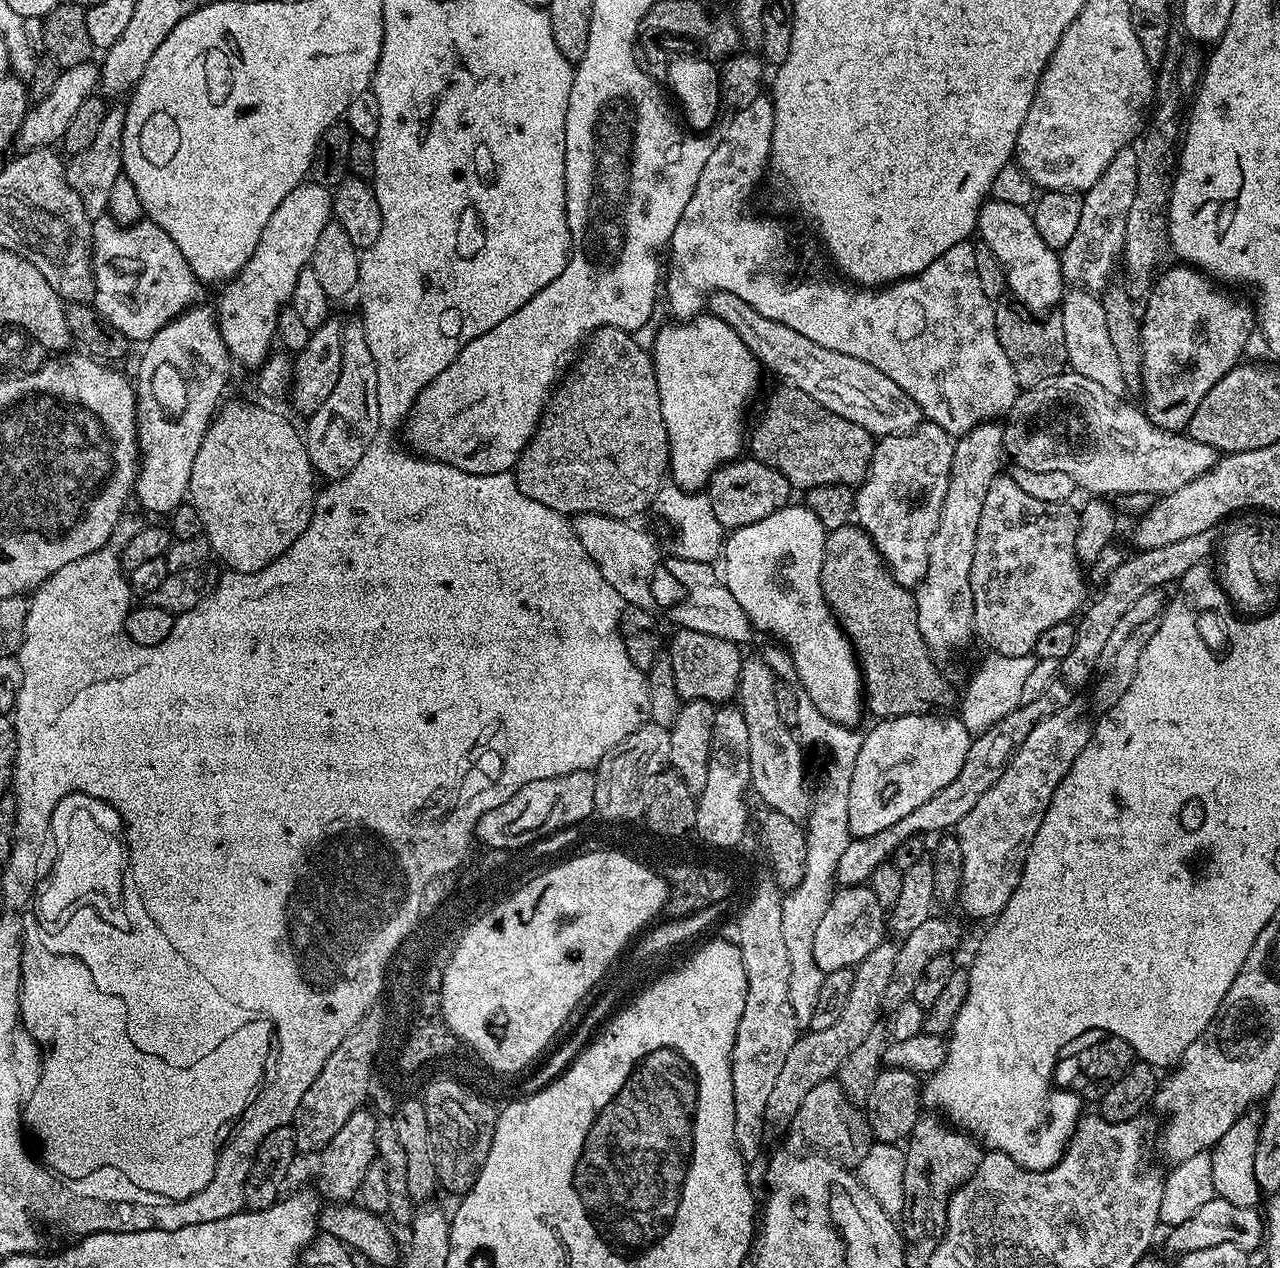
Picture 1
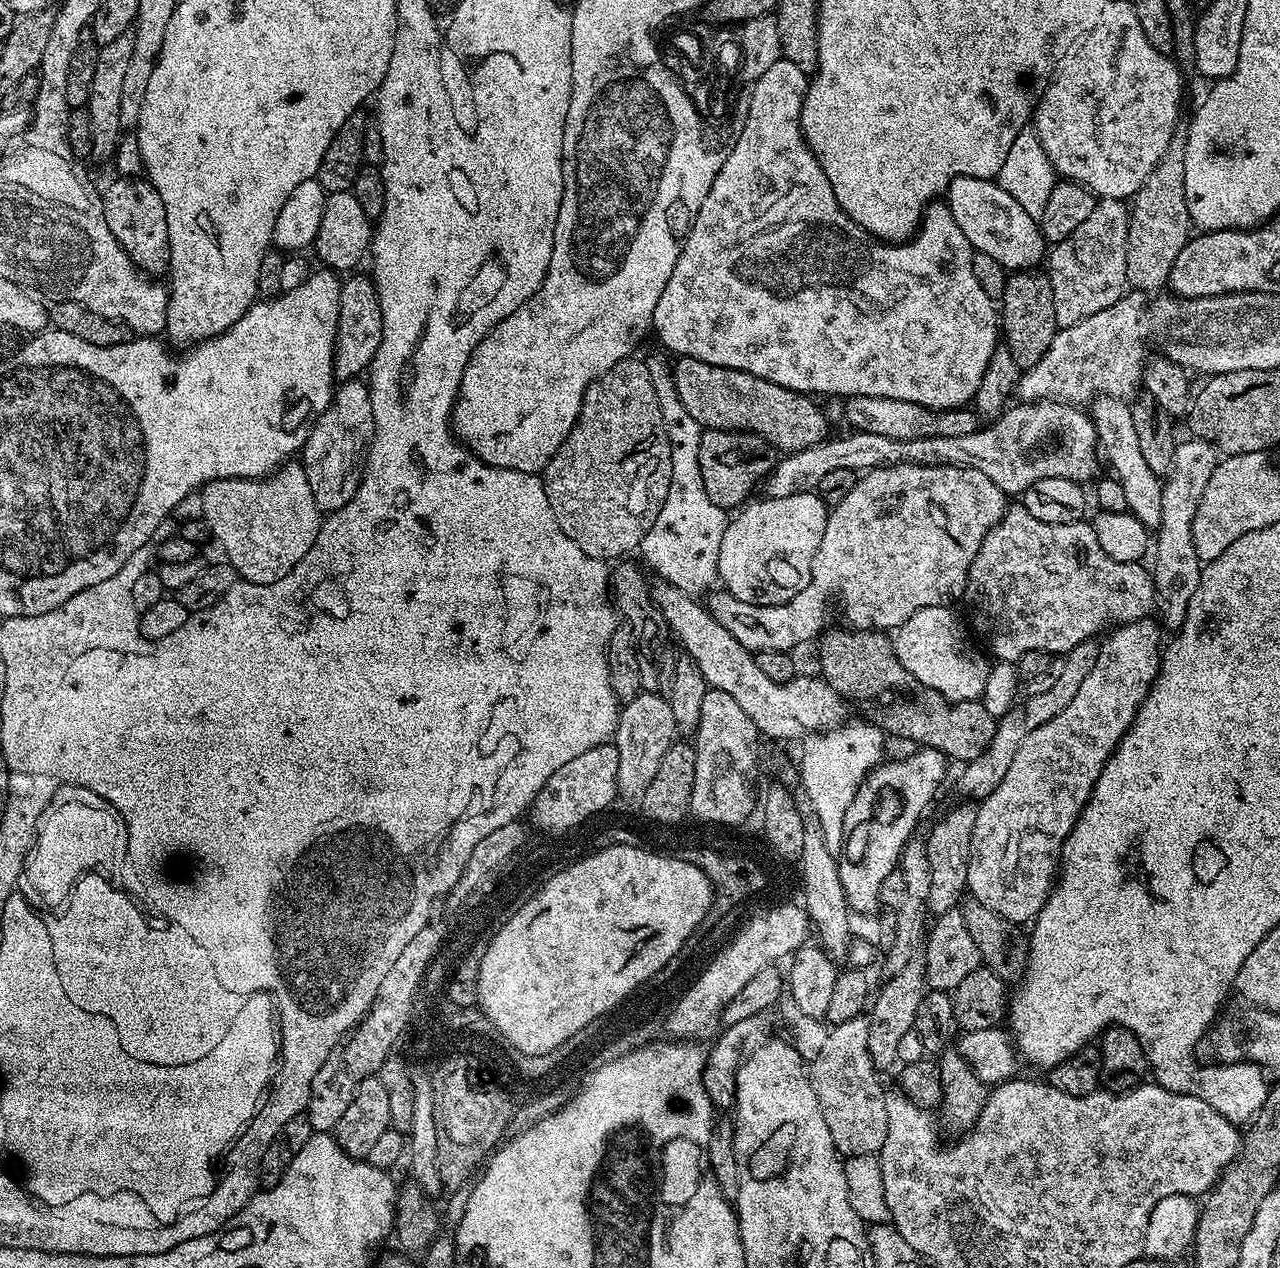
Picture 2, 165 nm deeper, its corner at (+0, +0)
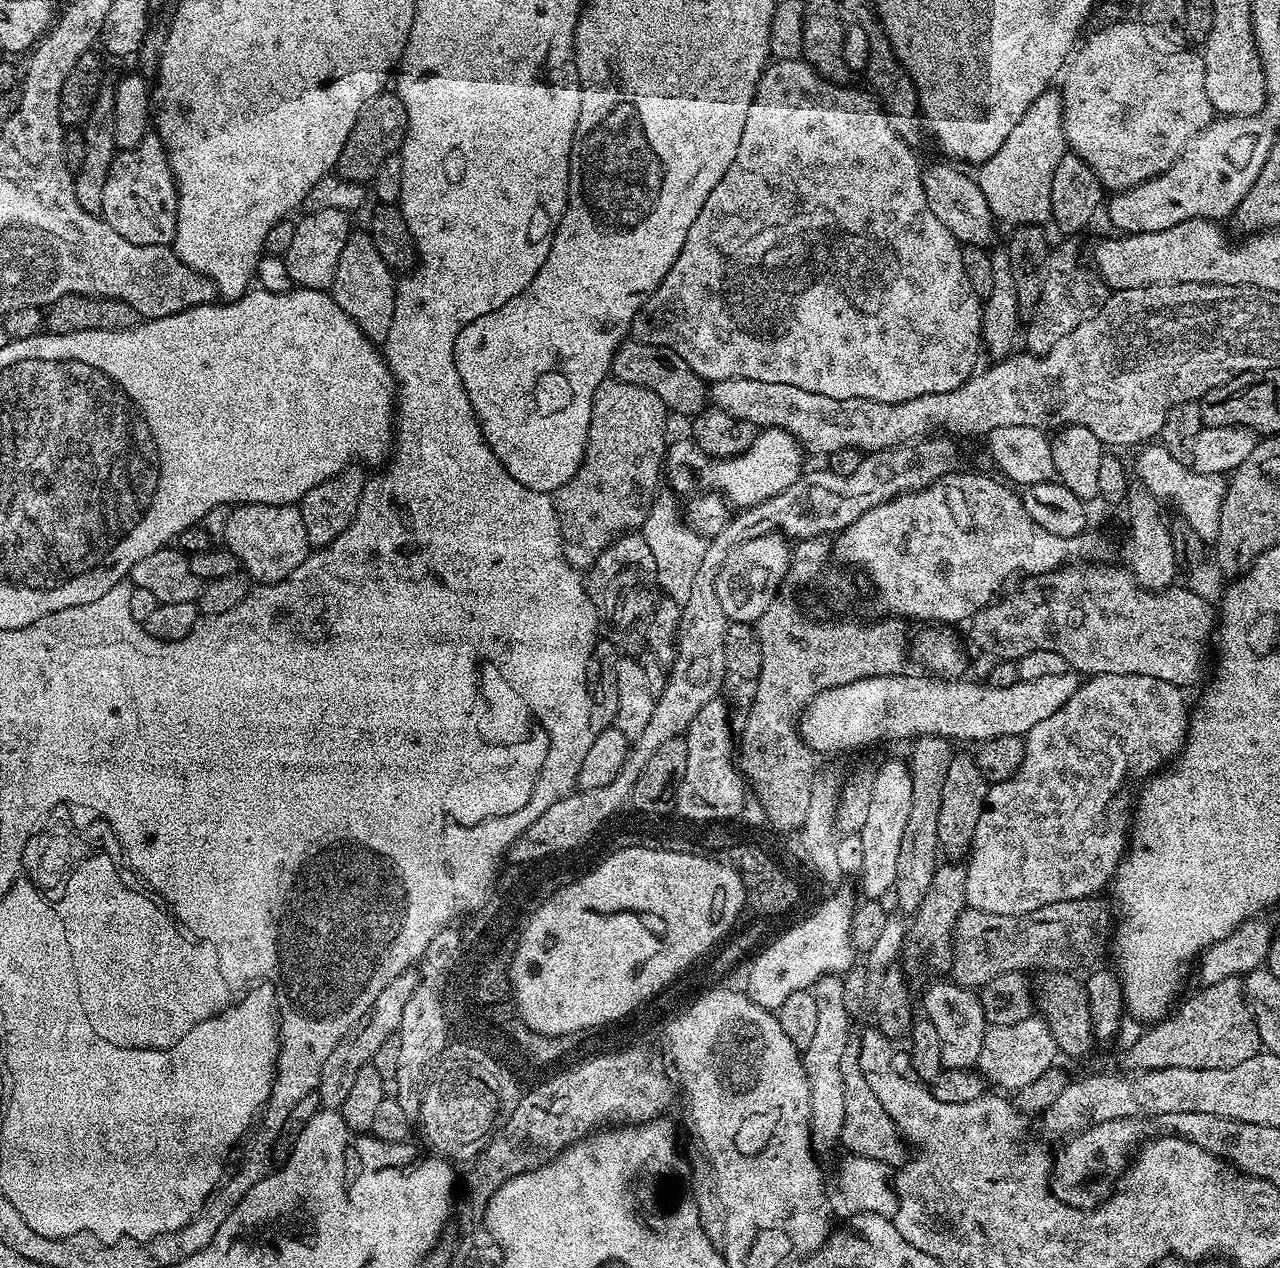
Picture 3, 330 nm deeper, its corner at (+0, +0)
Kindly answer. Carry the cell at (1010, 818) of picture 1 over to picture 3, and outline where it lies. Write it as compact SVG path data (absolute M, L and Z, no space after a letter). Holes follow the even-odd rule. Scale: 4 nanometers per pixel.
M1102 674L1085 679L1074 698L1066 702L1050 718L1038 722L1034 730L1024 737L1024 757L1022 766L1006 782L991 785L988 789L988 801L984 804L982 818L978 818L978 830L974 830L971 849L966 857L966 898L968 907L986 910L990 914L1006 914L1017 916L1034 910L1042 910L1042 906L1057 904L1063 900L1087 900L1100 894L1109 887L1116 867L1124 859L1124 853L1130 843L1130 812L1124 809L1119 800L1120 791L1124 788L1128 776L1137 782L1143 782L1149 776L1161 771L1179 753L1188 737L1190 723L1190 704L1184 701L1185 693L1170 682L1162 682L1162 678L1150 678L1146 674Z

